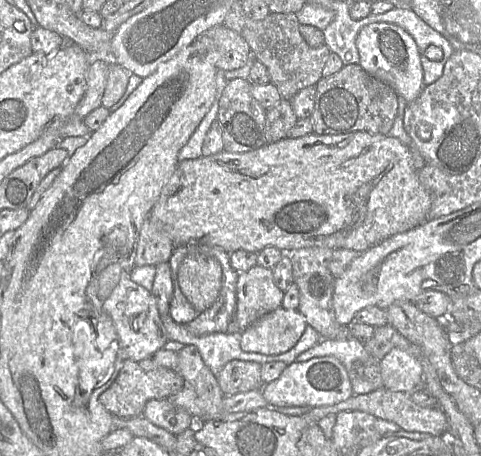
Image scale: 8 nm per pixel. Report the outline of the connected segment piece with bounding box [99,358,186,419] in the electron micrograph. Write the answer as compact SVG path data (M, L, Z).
M126 358L115 381L99 396L99 402L116 419L128 419L142 416L150 400L167 399L178 393L185 385L185 380L176 369L158 368L146 371L138 362Z

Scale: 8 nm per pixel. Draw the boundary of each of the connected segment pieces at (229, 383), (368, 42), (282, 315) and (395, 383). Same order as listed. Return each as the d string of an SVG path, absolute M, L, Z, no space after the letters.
M232 360L217 375L217 381L226 396L262 389L262 365L254 361Z
M378 22L363 27L356 46L360 55L360 66L370 75L385 82L407 103L416 100L423 89L423 68L420 53L413 37L398 25Z
M278 307L241 332L240 347L245 352L281 354L296 345L307 325L298 309Z
M393 348L380 361L383 388L412 393L421 387L423 369L420 360L408 352Z

